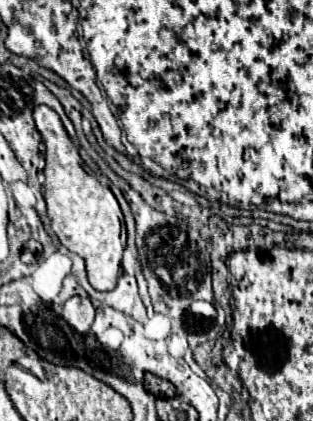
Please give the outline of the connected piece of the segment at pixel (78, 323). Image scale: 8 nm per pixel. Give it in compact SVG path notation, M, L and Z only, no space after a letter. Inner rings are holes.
M73 296L65 302L63 306L63 314L61 314L75 330L79 330L79 334L87 334L93 318L95 318L95 308L91 304L89 298L81 298L81 296Z

